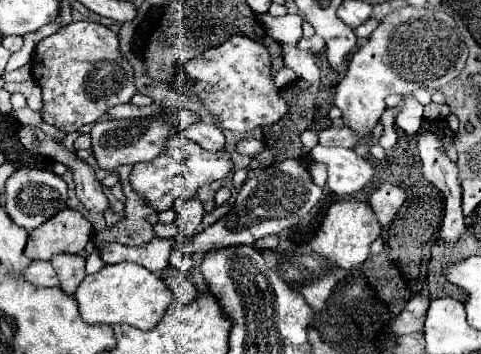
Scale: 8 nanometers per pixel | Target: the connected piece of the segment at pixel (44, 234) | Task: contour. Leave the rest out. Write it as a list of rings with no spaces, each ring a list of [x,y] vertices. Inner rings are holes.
[[[64,208],[52,220],[30,232],[26,256],[30,260],[50,260],[54,254],[78,254],[92,238],[92,224],[74,208]]]

